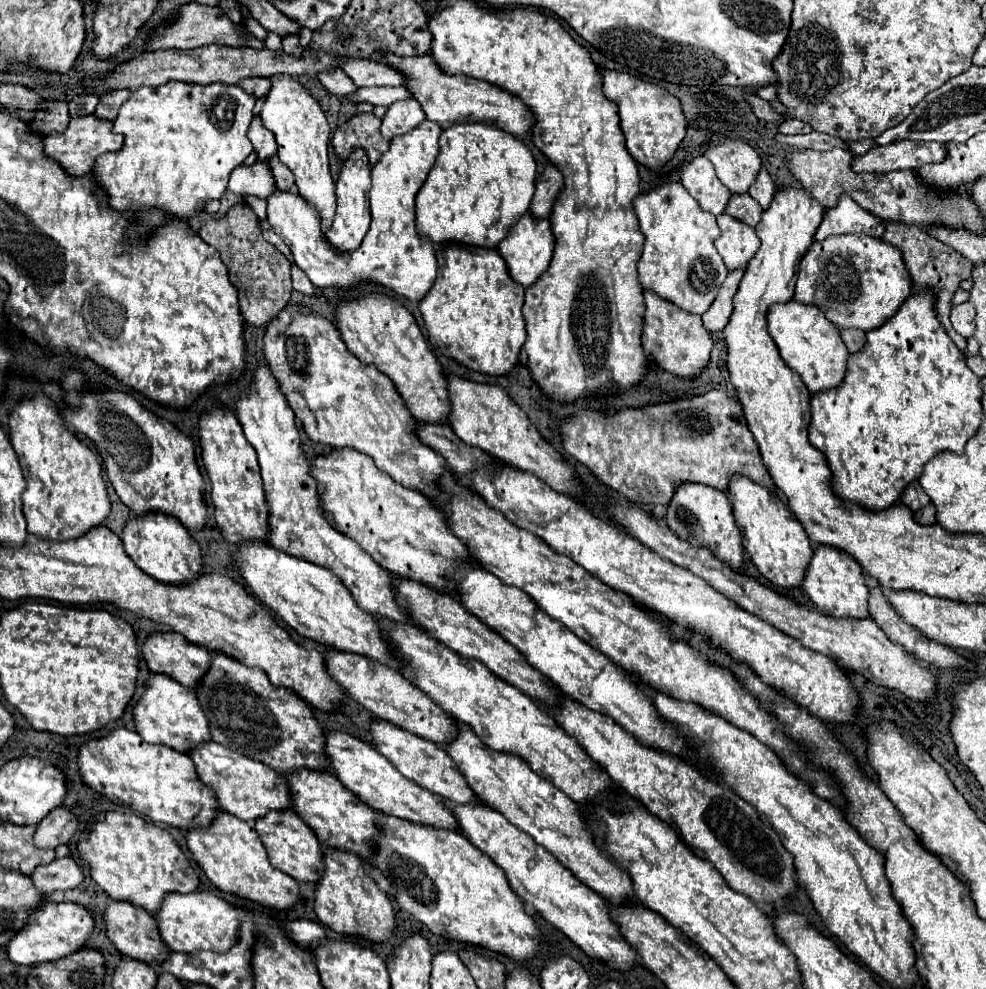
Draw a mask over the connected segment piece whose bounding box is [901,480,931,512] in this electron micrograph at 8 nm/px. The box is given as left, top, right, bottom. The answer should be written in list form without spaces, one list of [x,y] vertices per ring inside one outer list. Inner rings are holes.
[[[915,480],[915,482],[911,482],[907,488],[905,488],[905,492],[903,492],[903,498],[901,498],[901,502],[909,508],[909,510],[913,510],[913,512],[917,512],[919,508],[923,508],[923,506],[927,506],[931,500],[929,500],[929,496],[923,492],[923,488],[921,488],[921,484]]]

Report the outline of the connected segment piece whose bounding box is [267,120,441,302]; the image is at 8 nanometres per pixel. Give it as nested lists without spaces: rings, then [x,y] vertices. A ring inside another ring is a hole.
[[[425,120],[409,134],[395,136],[391,140],[389,150],[371,170],[371,228],[361,246],[351,254],[337,253],[323,240],[321,216],[305,198],[281,190],[267,198],[267,222],[273,226],[275,234],[281,236],[281,240],[289,246],[291,254],[295,256],[295,264],[315,286],[351,290],[365,282],[371,282],[385,286],[411,302],[423,300],[437,278],[437,260],[433,244],[421,240],[415,230],[415,196],[423,186],[427,174],[435,166],[435,158],[439,154],[439,136],[439,124]]]

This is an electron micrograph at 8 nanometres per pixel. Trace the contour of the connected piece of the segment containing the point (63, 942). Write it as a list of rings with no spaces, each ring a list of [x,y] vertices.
[[[47,900],[41,908],[37,908],[27,926],[7,944],[9,958],[15,964],[41,964],[41,962],[53,962],[61,956],[67,956],[71,952],[77,952],[85,946],[87,938],[91,936],[95,926],[95,920],[91,912],[79,904],[73,902],[53,902]]]

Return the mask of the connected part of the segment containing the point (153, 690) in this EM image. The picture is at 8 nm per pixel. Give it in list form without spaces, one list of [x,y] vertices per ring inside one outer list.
[[[151,674],[151,680],[147,682],[143,698],[135,706],[133,716],[135,716],[137,732],[149,744],[163,744],[177,752],[187,754],[187,752],[195,750],[199,744],[211,742],[207,716],[203,714],[203,710],[199,706],[195,690],[181,686],[179,682],[171,680],[169,676]]]

